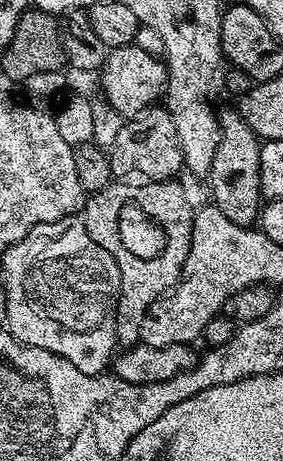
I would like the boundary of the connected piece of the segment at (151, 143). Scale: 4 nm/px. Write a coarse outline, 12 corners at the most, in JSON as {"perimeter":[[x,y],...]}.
{"perimeter":[[164,107],[123,120],[108,156],[118,179],[169,181],[184,169]]}

